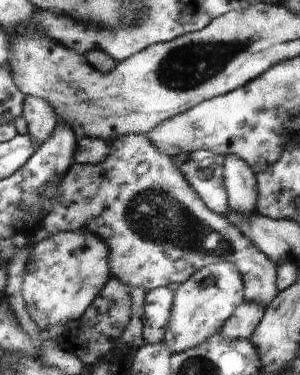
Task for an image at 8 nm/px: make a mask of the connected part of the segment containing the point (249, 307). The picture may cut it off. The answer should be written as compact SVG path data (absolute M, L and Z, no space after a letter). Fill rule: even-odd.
M244 302L239 305L233 316L221 328L221 336L229 340L248 340L261 324L266 306L255 302Z

